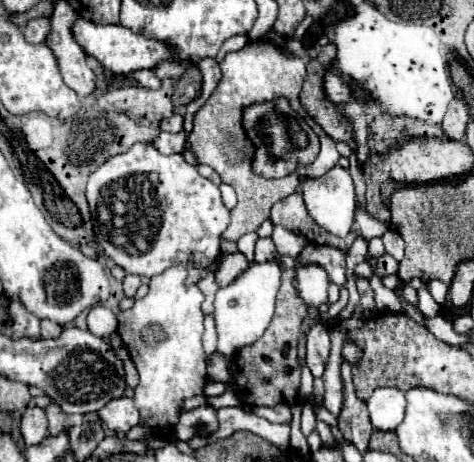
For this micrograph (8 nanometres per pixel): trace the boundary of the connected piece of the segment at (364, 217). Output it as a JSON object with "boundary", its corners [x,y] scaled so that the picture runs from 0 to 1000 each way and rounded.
{"boundary":[[[770,446],[753,450],[753,468],[749,468],[749,502],[757,502],[766,515],[783,519],[791,511],[808,511],[821,498],[821,485],[800,476],[795,468],[787,468]]]}

